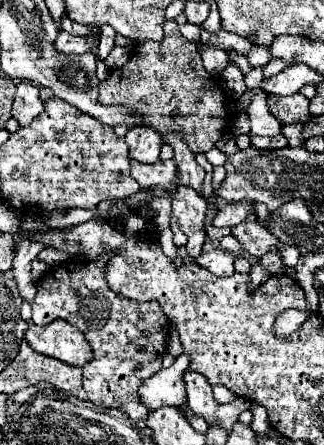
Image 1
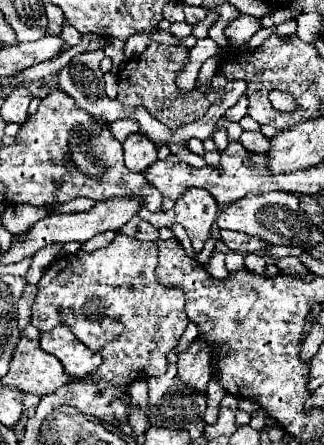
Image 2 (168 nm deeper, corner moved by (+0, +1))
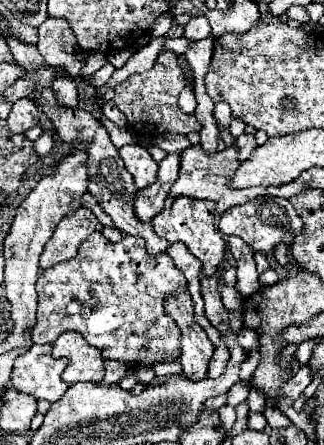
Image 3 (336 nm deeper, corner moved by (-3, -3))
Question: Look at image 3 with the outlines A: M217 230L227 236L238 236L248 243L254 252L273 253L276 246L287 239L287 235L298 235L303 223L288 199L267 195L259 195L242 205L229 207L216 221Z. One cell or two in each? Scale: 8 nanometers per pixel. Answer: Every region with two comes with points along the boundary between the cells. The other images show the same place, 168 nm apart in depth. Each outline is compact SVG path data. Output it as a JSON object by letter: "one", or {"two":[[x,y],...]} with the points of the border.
{"A":"one"}

